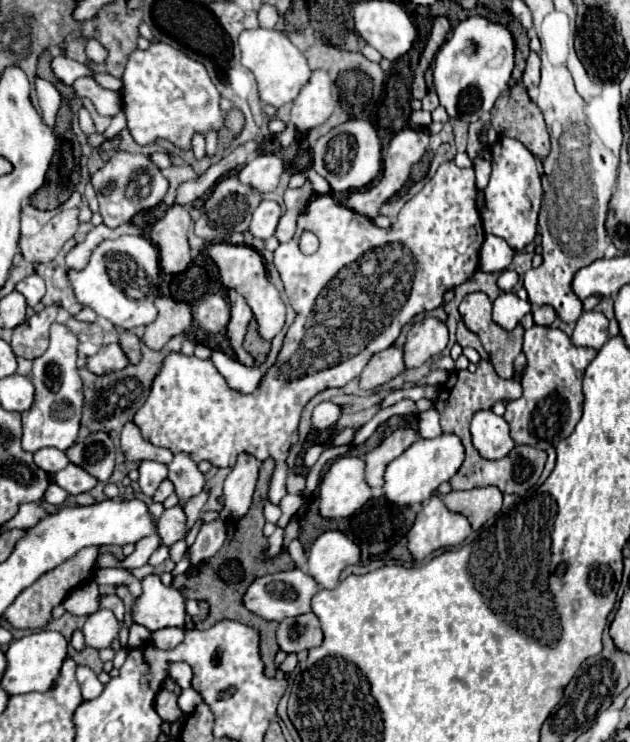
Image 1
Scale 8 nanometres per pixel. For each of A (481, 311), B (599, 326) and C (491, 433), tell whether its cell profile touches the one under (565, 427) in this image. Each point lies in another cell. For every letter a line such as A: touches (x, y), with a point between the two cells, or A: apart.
A: touches (522, 341)
B: touches (582, 346)
C: touches (509, 429)

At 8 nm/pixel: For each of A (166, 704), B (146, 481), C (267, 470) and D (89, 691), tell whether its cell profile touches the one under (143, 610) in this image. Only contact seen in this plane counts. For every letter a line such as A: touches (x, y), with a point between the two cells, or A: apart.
A: apart
B: apart
C: touches (179, 591)
D: apart

